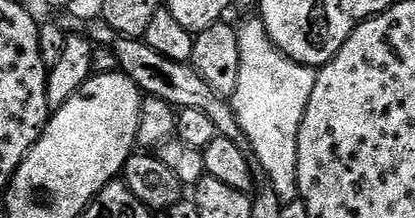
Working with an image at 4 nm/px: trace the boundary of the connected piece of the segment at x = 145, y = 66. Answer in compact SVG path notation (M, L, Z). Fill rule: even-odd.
M101 20L88 23L84 30L91 42L113 50L118 58L121 73L127 74L138 85L143 95L164 100L175 108L199 109L211 118L212 124L216 124L221 137L232 140L232 144L237 146L246 146L246 137L236 120L233 105L227 99L221 98L190 62L177 62L170 60L168 56L160 56L160 52L156 52L156 48L149 46L142 38L129 38L118 34L109 24Z

